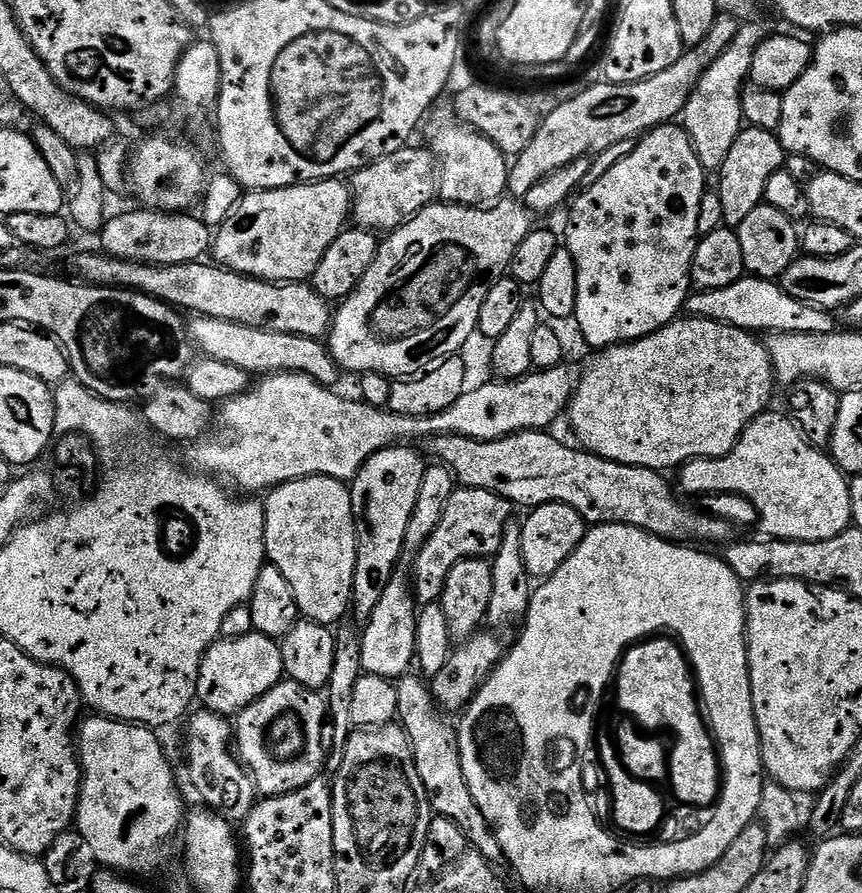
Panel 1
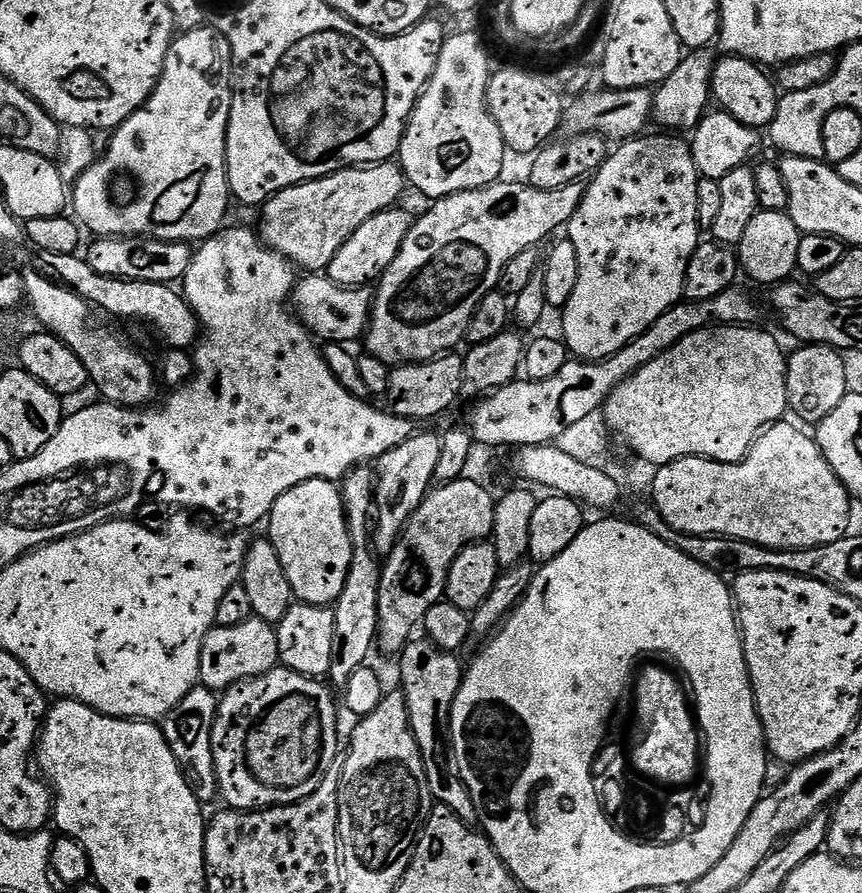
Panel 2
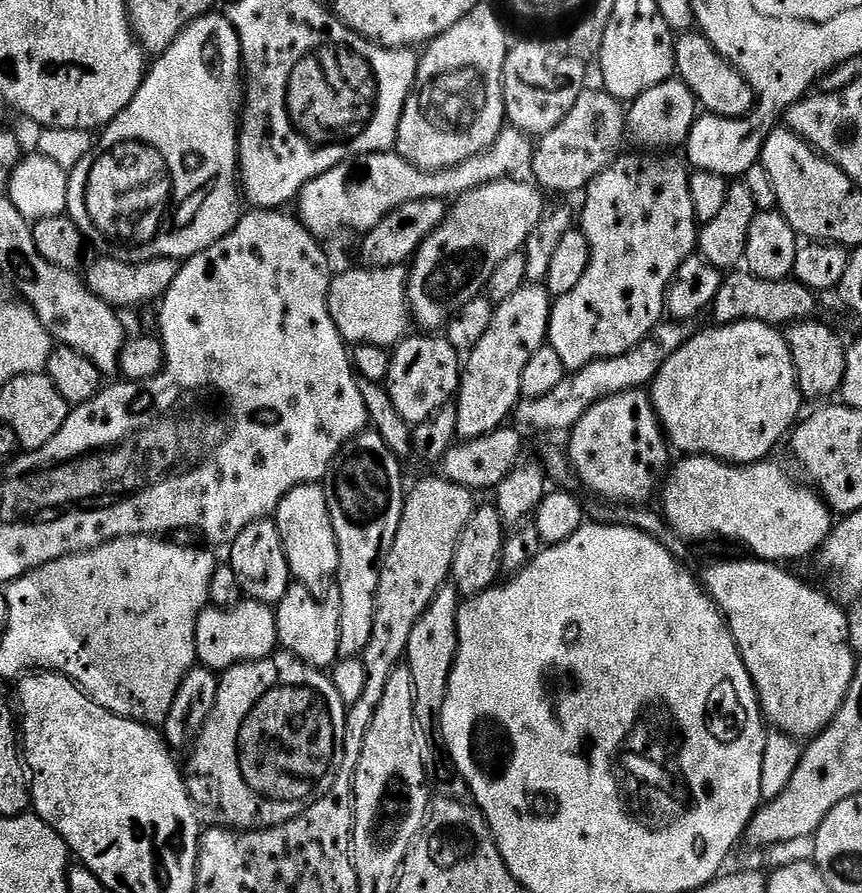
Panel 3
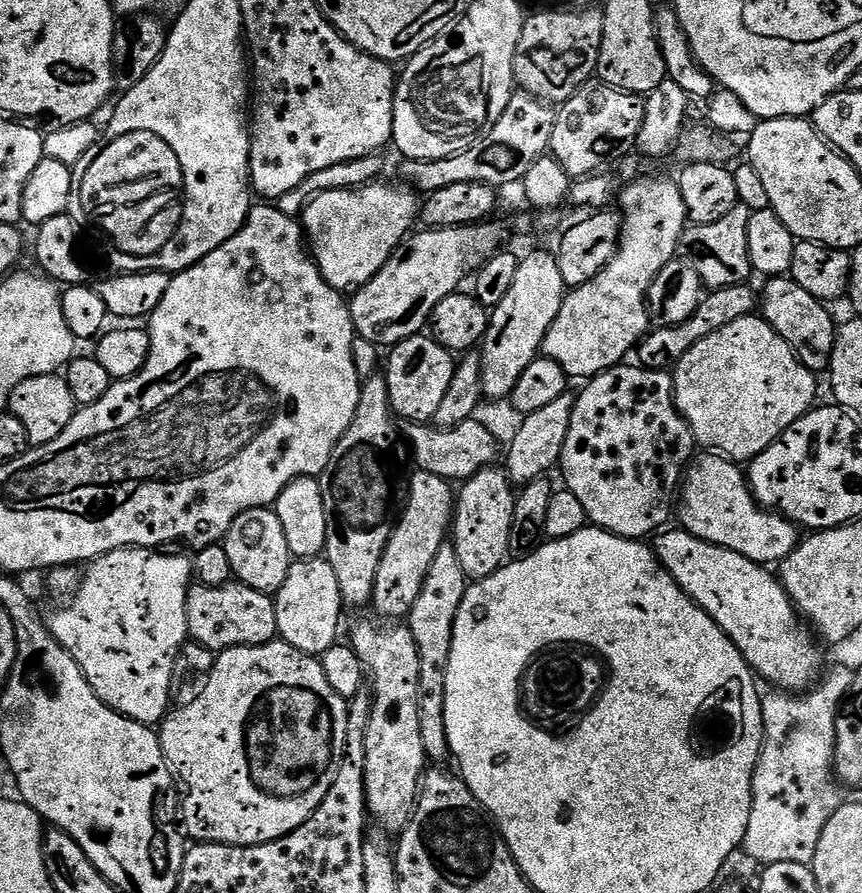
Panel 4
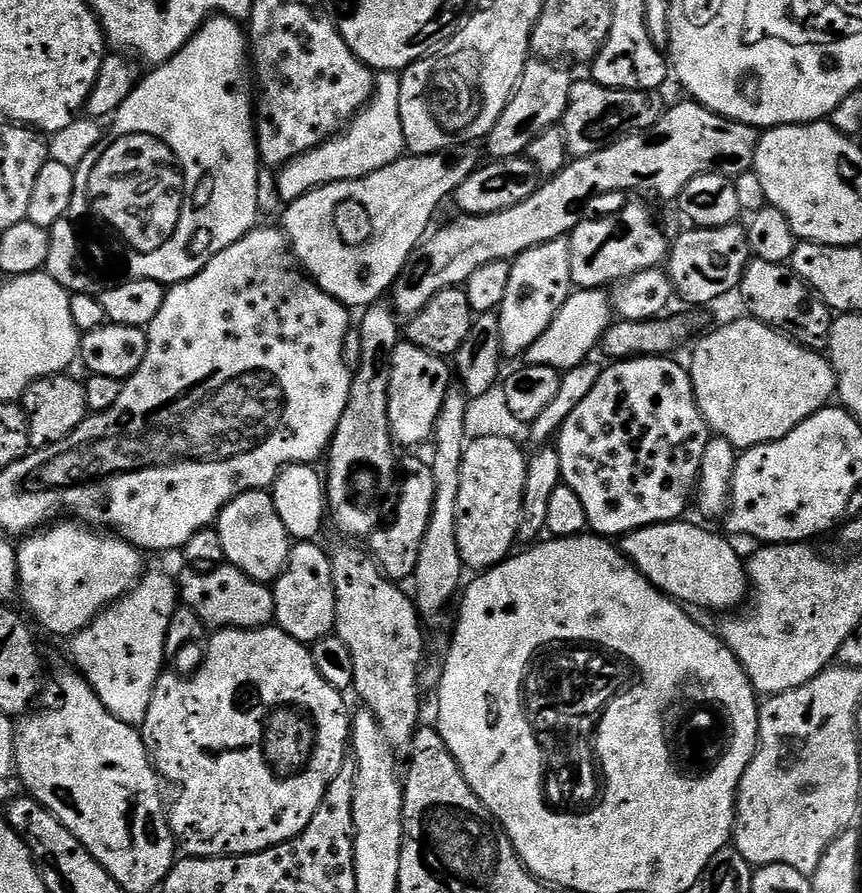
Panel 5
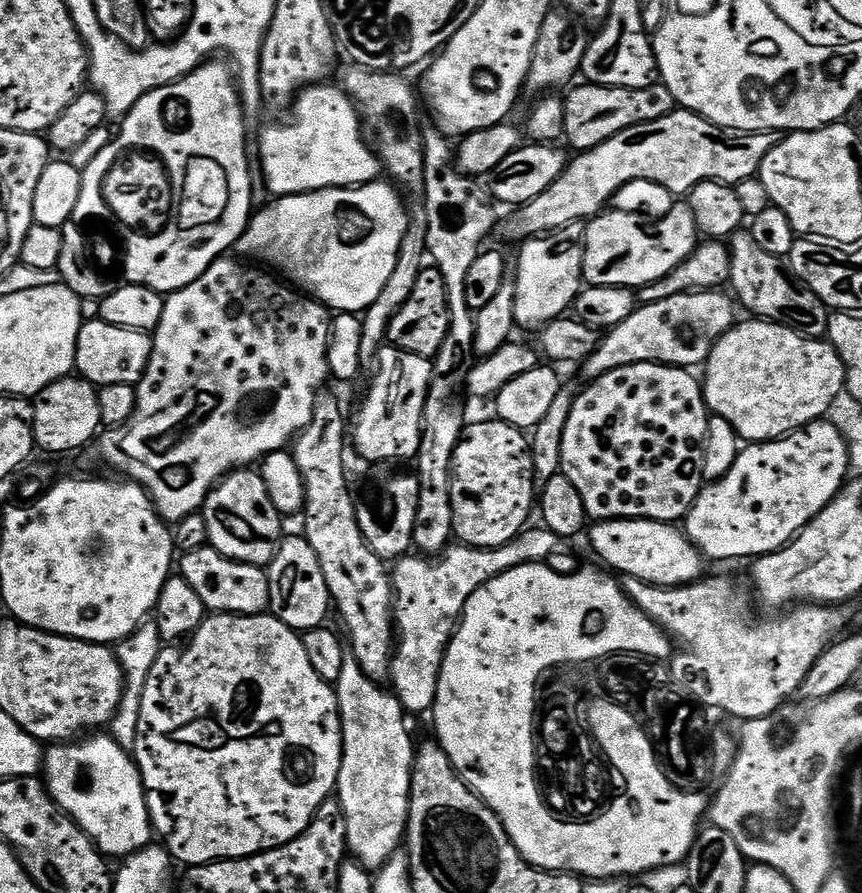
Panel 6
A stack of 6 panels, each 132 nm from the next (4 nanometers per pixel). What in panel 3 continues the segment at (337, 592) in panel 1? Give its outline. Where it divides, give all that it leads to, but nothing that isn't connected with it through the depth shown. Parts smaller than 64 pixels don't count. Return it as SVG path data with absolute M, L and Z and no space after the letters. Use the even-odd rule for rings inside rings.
M319 483L300 484L294 490L290 490L280 499L280 505L276 508L274 519L278 526L278 534L282 538L282 546L286 554L288 569L292 571L295 583L306 586L310 591L319 593L333 583L338 570L338 542L334 538L334 526L330 522L330 510L326 506L326 494Z

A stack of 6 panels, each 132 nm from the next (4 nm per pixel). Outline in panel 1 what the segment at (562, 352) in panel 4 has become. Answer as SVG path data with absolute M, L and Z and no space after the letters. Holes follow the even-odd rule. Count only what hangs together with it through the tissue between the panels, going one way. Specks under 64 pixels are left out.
M676 122L661 124L653 128L651 132L639 137L636 149L630 154L626 154L626 158L622 158L622 162L618 162L618 166L614 166L614 170L608 171L600 181L594 182L594 186L584 188L571 201L572 213L568 216L568 229L562 232L562 236L566 241L568 252L574 258L574 266L578 270L578 306L576 307L574 324L580 327L585 342L592 347L592 350L603 350L618 344L640 340L672 323L685 311L692 288L694 250L702 232L702 222L698 218L698 206L704 204L706 191L704 177L706 177L705 168L700 164L699 156L695 153L695 146L683 127Z

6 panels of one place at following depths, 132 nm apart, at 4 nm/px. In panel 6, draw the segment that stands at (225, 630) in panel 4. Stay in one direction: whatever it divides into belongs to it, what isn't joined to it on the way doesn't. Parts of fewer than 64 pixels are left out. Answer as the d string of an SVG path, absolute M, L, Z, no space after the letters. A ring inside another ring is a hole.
M205 546L193 552L183 553L178 560L178 572L190 586L194 586L198 598L202 598L209 613L225 612L231 616L259 616L270 608L270 582L267 571L258 564L243 564L226 558L221 552Z

